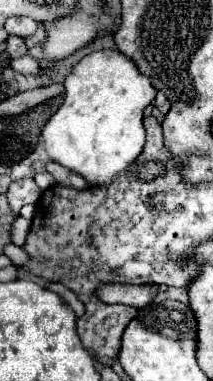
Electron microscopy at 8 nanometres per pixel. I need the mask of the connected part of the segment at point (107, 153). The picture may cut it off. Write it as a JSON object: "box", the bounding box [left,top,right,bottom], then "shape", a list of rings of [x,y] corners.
{"box":[41,49,157,185],"shape":[[[103,49],[85,55],[65,79],[65,101],[45,125],[41,137],[51,161],[83,175],[89,185],[111,183],[143,151],[143,111],[157,89],[119,51]]]}

